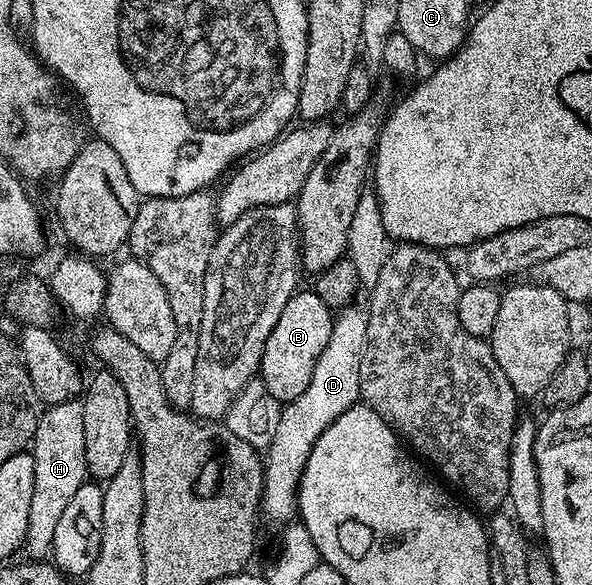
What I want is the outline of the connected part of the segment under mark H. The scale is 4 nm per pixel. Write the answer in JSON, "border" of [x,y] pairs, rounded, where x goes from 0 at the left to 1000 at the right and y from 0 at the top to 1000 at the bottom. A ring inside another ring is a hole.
{"border":[[[125,680],[105,691],[84,691],[71,703],[66,728],[56,744],[52,778],[59,790],[59,839],[52,844],[52,874],[46,884],[46,920],[41,942],[51,944],[54,956],[63,961],[74,959],[84,949],[93,926],[93,904],[100,884],[106,880],[110,867],[120,860],[120,850],[133,831],[147,826],[144,803],[144,764],[140,762],[140,694],[137,684]]]}

